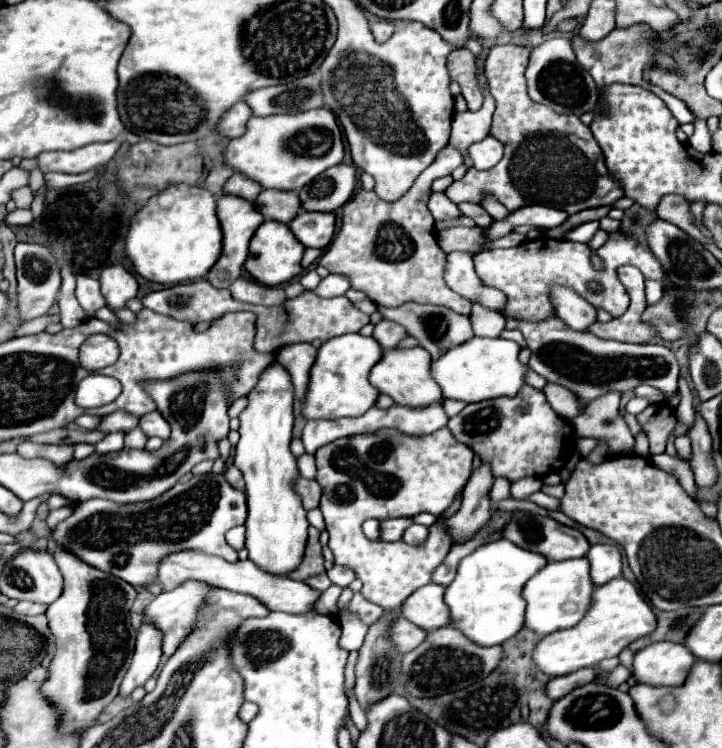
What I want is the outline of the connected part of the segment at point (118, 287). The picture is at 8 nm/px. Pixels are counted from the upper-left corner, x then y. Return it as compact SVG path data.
M112 265L100 273L100 291L110 309L124 309L136 297L138 283L122 265Z

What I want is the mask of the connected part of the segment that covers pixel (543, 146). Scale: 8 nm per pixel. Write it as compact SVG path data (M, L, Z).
M494 45L490 49L490 55L486 59L486 79L490 85L490 93L496 99L496 111L494 111L494 121L492 121L492 137L504 143L504 157L500 163L486 171L486 173L476 173L470 169L460 181L454 181L444 193L450 201L462 203L462 201L472 201L480 203L480 197L484 193L492 193L508 211L526 207L526 205L548 205L562 209L566 213L578 213L590 207L600 207L600 205L614 205L618 199L624 197L624 187L622 183L608 171L602 149L596 143L590 127L586 127L580 117L576 115L558 115L556 111L550 111L550 107L542 103L534 103L530 95L526 95L526 63L530 61L530 51L532 47L526 45Z

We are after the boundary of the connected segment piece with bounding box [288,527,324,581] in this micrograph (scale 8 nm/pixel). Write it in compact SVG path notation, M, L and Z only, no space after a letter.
M310 527L310 537L308 537L308 547L306 547L306 555L302 565L298 567L298 571L290 573L288 577L294 581L304 581L312 575L324 573L324 557L322 557L322 545L320 545L320 531Z

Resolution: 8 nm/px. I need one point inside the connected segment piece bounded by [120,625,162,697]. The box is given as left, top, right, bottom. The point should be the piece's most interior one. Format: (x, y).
(147, 654)

